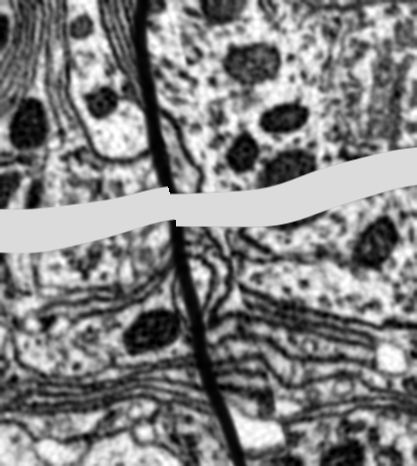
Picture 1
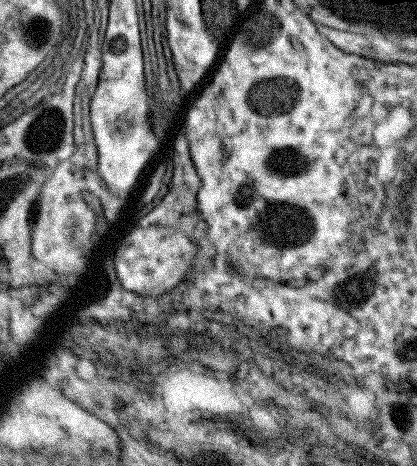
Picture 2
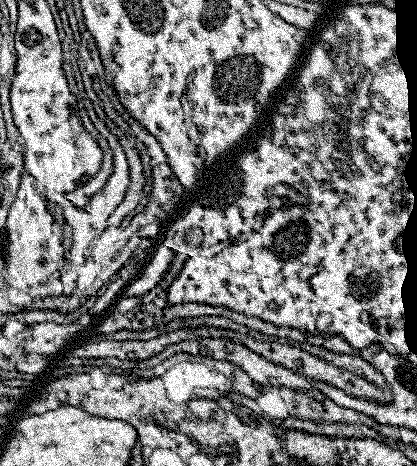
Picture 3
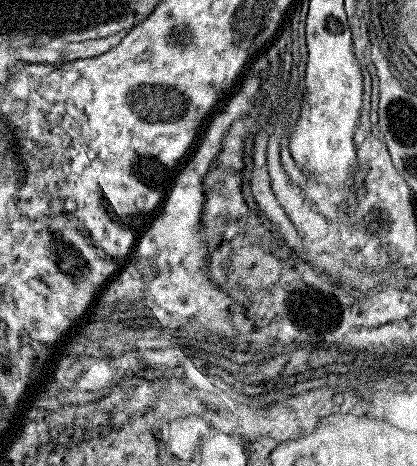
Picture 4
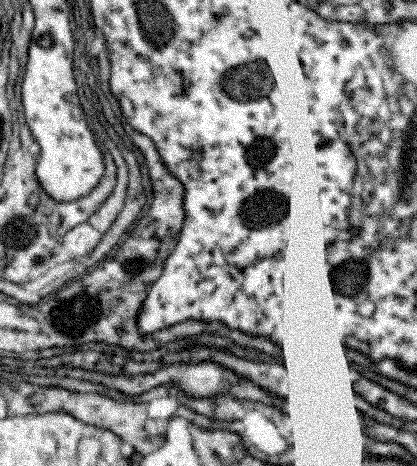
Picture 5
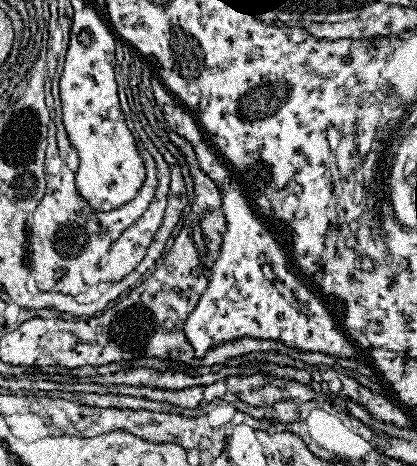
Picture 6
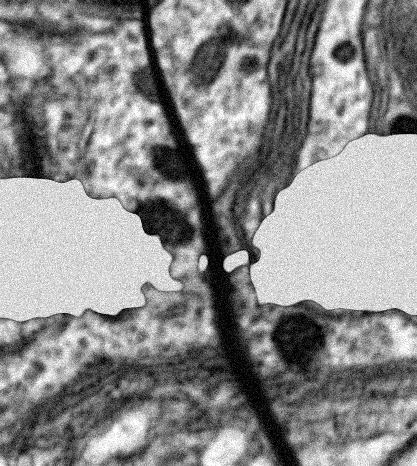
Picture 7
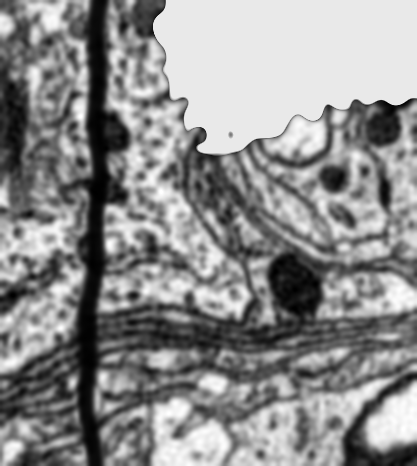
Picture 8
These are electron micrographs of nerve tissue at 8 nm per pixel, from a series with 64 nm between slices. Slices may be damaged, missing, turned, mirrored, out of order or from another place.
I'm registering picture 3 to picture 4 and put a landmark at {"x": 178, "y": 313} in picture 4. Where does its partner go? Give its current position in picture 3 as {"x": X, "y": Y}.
{"x": 203, "y": 297}

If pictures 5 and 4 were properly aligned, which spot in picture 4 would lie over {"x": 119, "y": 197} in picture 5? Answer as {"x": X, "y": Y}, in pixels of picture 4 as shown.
{"x": 280, "y": 190}

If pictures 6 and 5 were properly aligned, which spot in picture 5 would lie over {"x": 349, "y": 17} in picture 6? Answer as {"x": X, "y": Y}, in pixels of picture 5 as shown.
{"x": 353, "y": 0}

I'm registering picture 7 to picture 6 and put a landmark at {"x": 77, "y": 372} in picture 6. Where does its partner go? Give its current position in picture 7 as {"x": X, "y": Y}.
{"x": 348, "y": 371}

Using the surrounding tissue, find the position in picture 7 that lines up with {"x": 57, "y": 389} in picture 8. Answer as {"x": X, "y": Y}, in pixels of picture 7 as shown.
{"x": 64, "y": 429}

